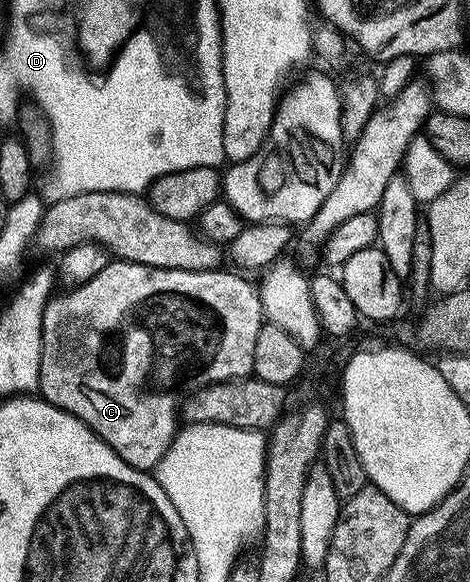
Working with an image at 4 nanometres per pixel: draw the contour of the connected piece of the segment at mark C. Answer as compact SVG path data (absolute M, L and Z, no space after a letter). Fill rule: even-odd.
M115 261L110 267L97 273L97 277L93 277L93 281L63 293L67 295L56 294L48 302L43 314L43 352L41 353L41 377L39 378L38 394L57 409L80 419L102 443L109 445L109 449L113 449L113 453L117 453L117 457L121 457L121 461L125 461L125 465L138 471L154 472L171 447L175 436L181 430L181 399L171 395L171 390L174 387L181 386L186 379L199 379L202 375L204 379L202 382L210 385L250 379L255 374L257 337L265 325L262 299L259 296L260 288L247 280L250 278L239 273L230 275L225 270L167 271L165 268L143 267L140 264Z

